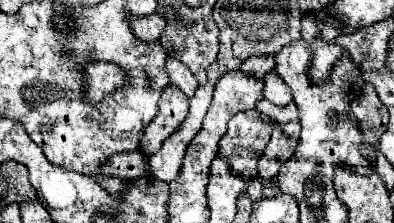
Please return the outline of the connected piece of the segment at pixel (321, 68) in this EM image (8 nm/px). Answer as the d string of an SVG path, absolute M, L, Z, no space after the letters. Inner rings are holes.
M308 21L302 23L302 39L308 43L312 51L312 65L308 69L308 77L312 79L312 83L326 83L330 79L336 61L348 55L348 49L324 43L320 35L316 35L316 27L312 27L312 23Z

